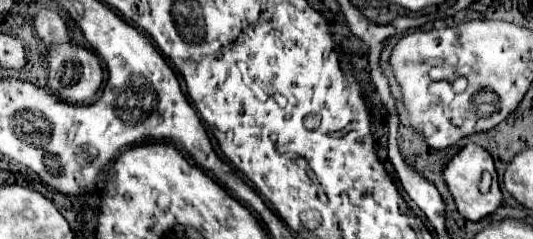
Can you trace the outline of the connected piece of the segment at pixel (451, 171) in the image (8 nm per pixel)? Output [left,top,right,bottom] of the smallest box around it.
[443,144,503,222]

